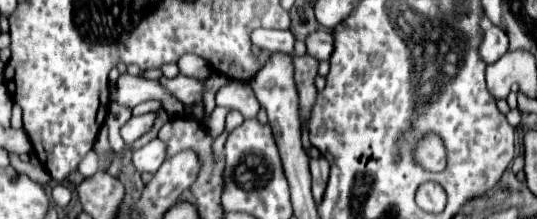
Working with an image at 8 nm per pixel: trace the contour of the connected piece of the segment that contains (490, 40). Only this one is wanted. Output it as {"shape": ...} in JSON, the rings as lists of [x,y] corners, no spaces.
{"shape":[[[484,19],[482,23],[484,23],[484,27],[482,27],[484,39],[480,45],[480,55],[486,63],[494,63],[508,51],[508,37],[502,29],[498,29],[498,25],[490,23],[488,19]]]}

